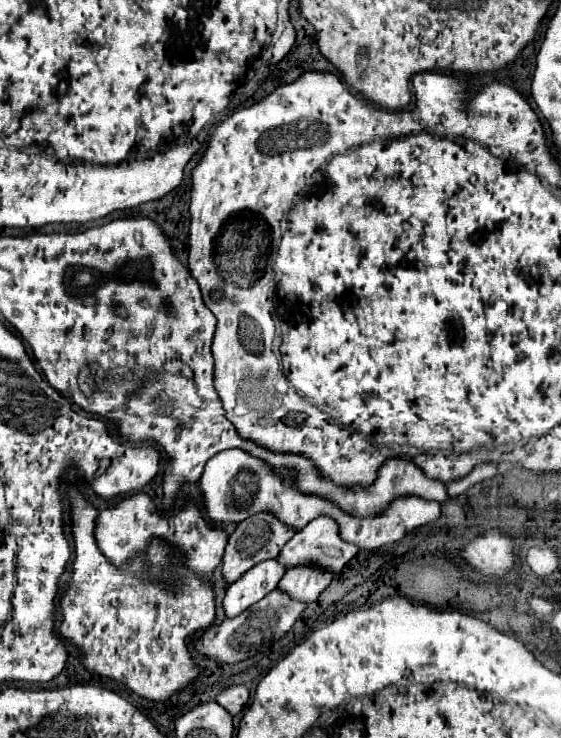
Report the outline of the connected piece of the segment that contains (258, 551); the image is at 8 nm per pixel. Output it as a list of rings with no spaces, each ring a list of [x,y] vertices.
[[[261,512],[261,514],[255,514],[253,518],[247,518],[247,520],[239,522],[235,532],[229,536],[229,544],[227,544],[225,556],[223,556],[223,576],[225,576],[225,580],[235,582],[235,580],[239,580],[239,576],[243,576],[255,564],[279,556],[281,548],[295,536],[295,532],[297,532],[295,528],[287,526],[285,522],[281,522],[277,516],[273,516],[269,512]]]

